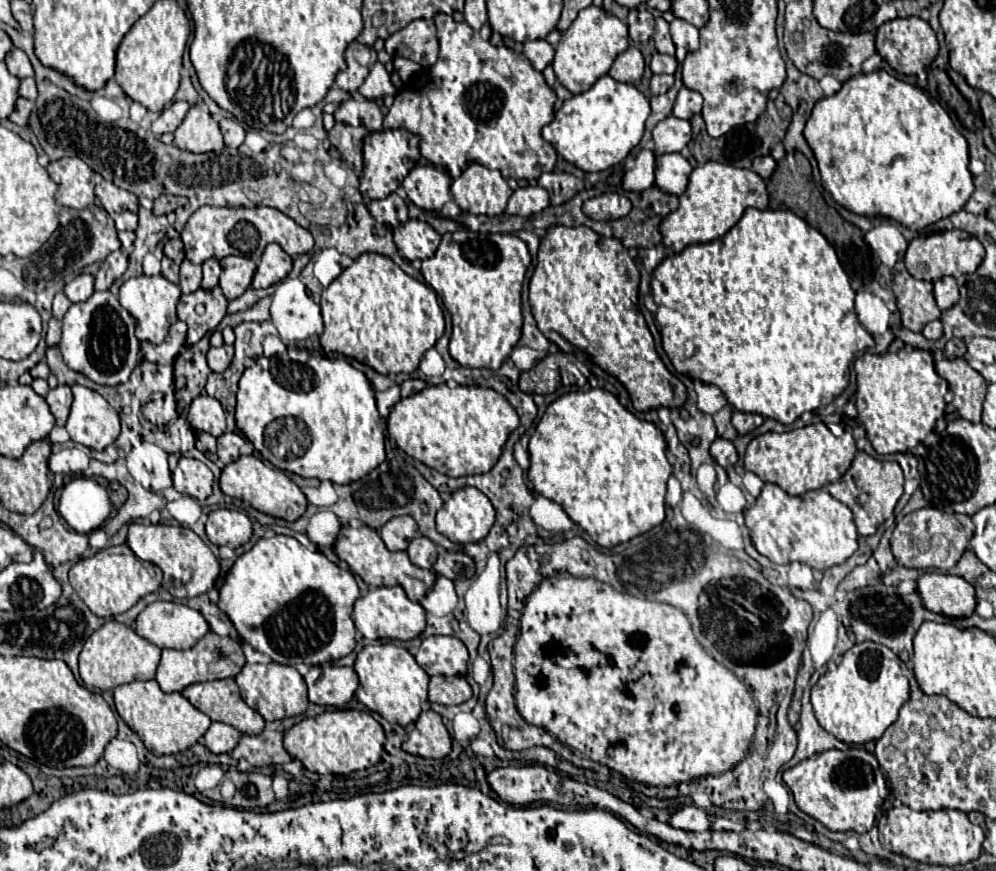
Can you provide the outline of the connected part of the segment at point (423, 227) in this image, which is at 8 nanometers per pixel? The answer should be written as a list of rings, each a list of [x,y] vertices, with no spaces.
[[[408,219],[394,229],[394,243],[400,255],[408,261],[432,257],[440,239],[442,237],[426,221],[420,219]]]

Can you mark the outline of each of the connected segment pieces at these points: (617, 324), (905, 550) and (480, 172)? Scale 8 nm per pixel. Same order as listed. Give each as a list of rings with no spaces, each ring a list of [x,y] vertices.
[[[554,225],[546,231],[544,239],[540,241],[538,263],[529,283],[529,303],[538,329],[542,331],[542,335],[546,335],[546,339],[556,343],[556,335],[560,335],[570,345],[586,351],[596,365],[614,375],[628,389],[632,403],[638,411],[658,407],[676,409],[682,407],[686,401],[686,387],[678,377],[674,377],[666,369],[666,365],[656,353],[654,339],[648,331],[644,315],[638,309],[638,285],[640,271],[634,259],[628,255],[628,249],[618,239],[602,237],[584,225]]]
[[[924,507],[906,515],[894,529],[890,545],[898,563],[916,569],[950,569],[958,563],[962,553],[968,549],[974,523],[968,515],[946,513],[936,507]]]
[[[470,163],[451,183],[454,201],[464,213],[500,215],[512,195],[512,189],[498,171],[480,163]]]

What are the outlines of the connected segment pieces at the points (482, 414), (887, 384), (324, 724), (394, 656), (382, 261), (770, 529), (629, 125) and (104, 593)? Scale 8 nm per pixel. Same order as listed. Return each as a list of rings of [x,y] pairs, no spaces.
[[[446,383],[426,387],[416,395],[400,399],[388,417],[388,433],[406,455],[410,455],[410,457],[422,461],[424,465],[428,465],[444,475],[450,475],[450,477],[488,473],[500,459],[502,447],[504,447],[508,435],[518,425],[520,425],[520,417],[518,417],[516,409],[498,391],[486,389],[486,387],[466,387],[466,385],[448,387]]]
[[[905,345],[896,353],[882,353],[882,355],[872,355],[864,353],[856,359],[854,363],[856,377],[858,377],[858,391],[856,391],[856,408],[858,410],[857,421],[866,429],[866,435],[880,455],[890,455],[890,453],[906,453],[908,449],[916,447],[920,441],[926,439],[926,435],[934,429],[934,423],[938,417],[944,415],[946,401],[944,395],[948,393],[948,383],[936,373],[934,369],[934,359],[930,351],[914,348]]]
[[[356,709],[324,711],[318,717],[306,717],[284,735],[284,747],[290,757],[300,759],[308,771],[322,775],[348,775],[376,765],[382,757],[384,741],[386,737],[382,725],[368,711]]]
[[[390,641],[368,645],[358,653],[354,671],[360,677],[360,687],[356,689],[356,697],[370,711],[402,727],[418,719],[422,711],[422,703],[428,699],[428,679],[430,677],[404,647],[390,643]]]
[[[362,253],[350,267],[346,267],[346,271],[342,271],[342,275],[322,291],[320,308],[324,317],[324,333],[319,338],[322,349],[326,353],[354,357],[382,375],[414,373],[422,355],[434,347],[444,333],[444,315],[434,289],[412,279],[390,257],[380,253]]]
[[[766,483],[756,503],[746,509],[744,517],[746,527],[750,527],[754,547],[776,565],[800,561],[812,569],[824,571],[844,563],[858,549],[858,533],[852,511],[824,489],[792,497],[778,485]]]
[[[604,75],[586,93],[564,101],[554,121],[542,129],[542,135],[556,147],[558,155],[578,169],[604,171],[620,163],[640,143],[650,113],[650,99],[634,83],[620,83]]]
[[[118,545],[106,547],[96,555],[74,563],[70,569],[70,585],[94,615],[114,617],[134,607],[148,593],[158,591],[162,585],[162,571],[156,565],[136,557],[128,545]]]

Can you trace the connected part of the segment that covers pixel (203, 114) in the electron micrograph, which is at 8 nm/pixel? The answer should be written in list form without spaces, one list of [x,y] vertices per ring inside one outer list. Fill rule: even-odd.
[[[192,105],[174,133],[174,145],[192,153],[208,153],[220,151],[224,147],[224,137],[210,111],[206,107]]]

